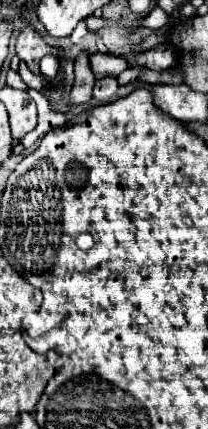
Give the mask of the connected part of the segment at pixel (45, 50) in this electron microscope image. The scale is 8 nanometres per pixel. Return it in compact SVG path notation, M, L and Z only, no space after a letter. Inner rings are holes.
M26 27L20 35L18 35L18 41L16 41L16 51L18 51L18 57L20 61L24 61L28 65L28 69L36 75L40 75L40 69L38 69L38 63L44 55L54 55L54 57L60 57L60 51L58 49L52 49L44 43L44 39L32 29L32 27Z

